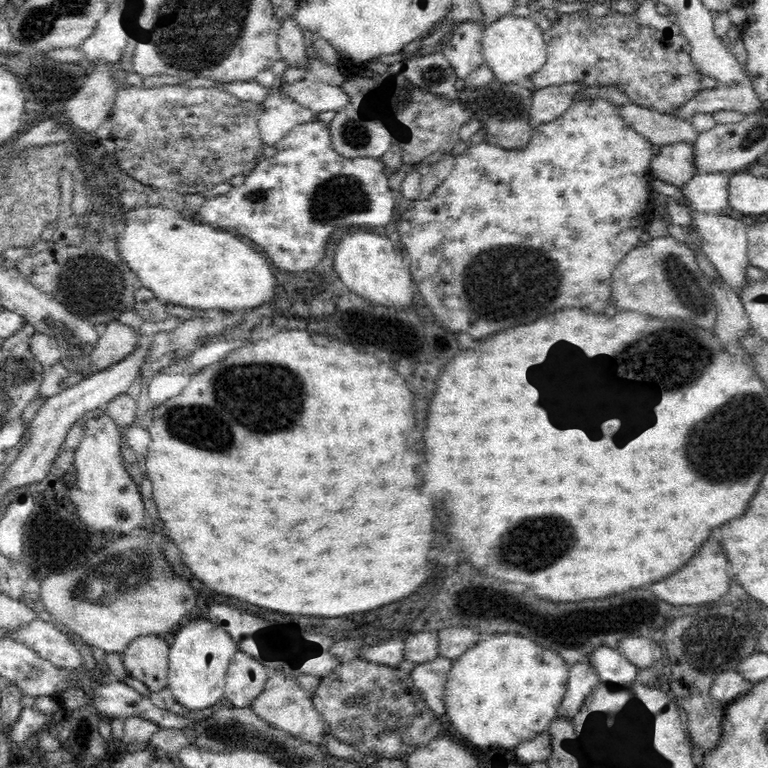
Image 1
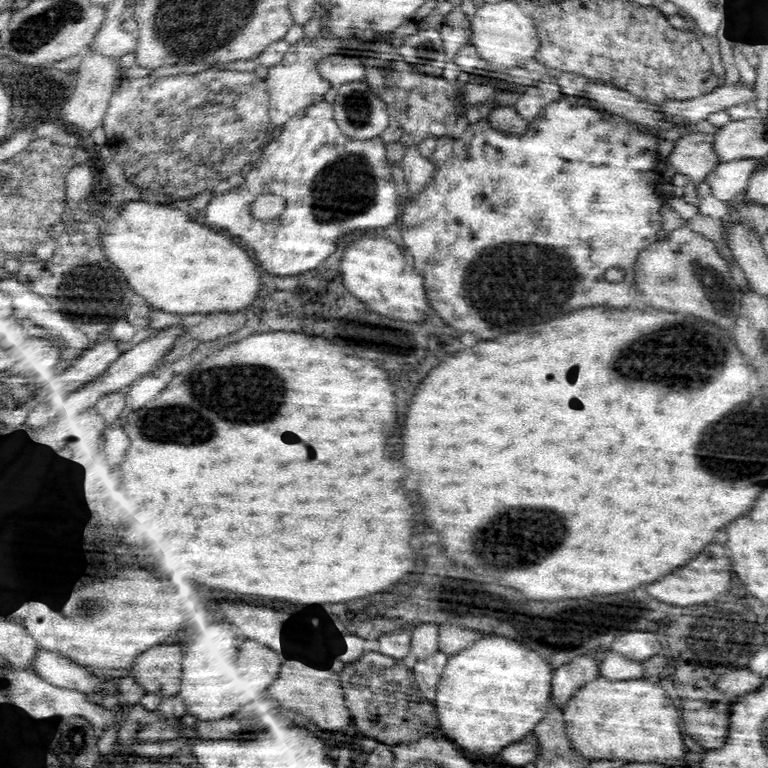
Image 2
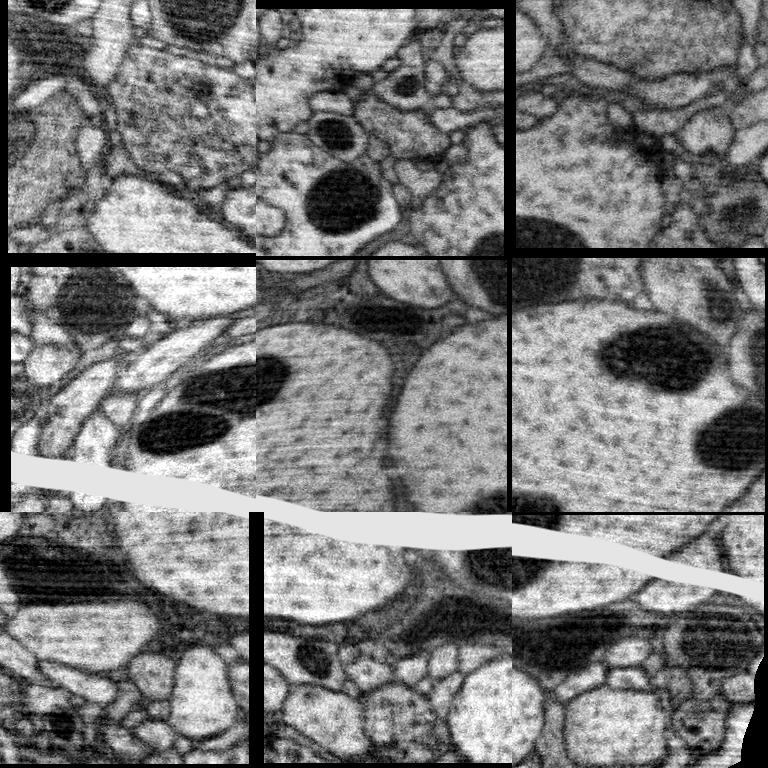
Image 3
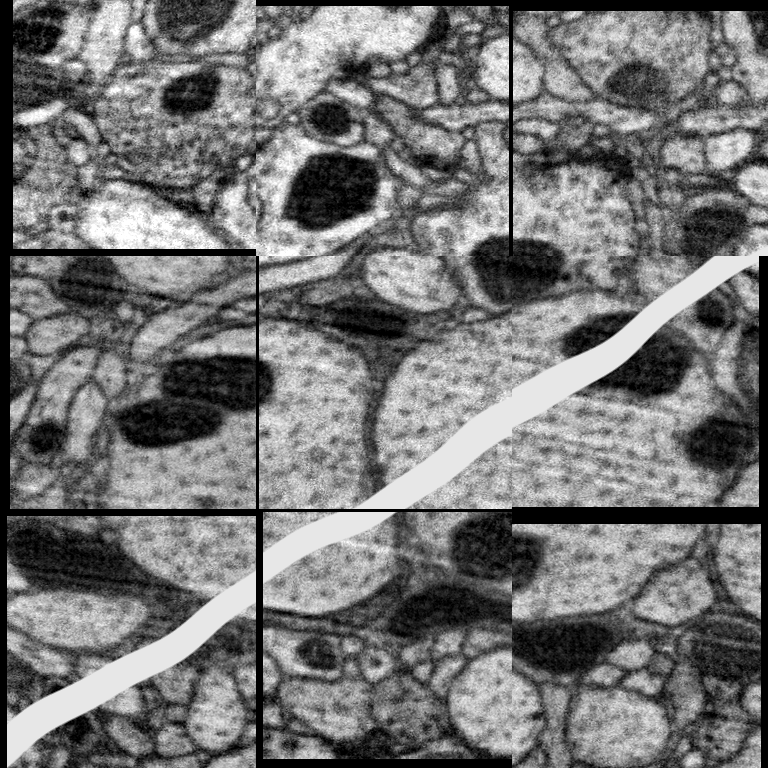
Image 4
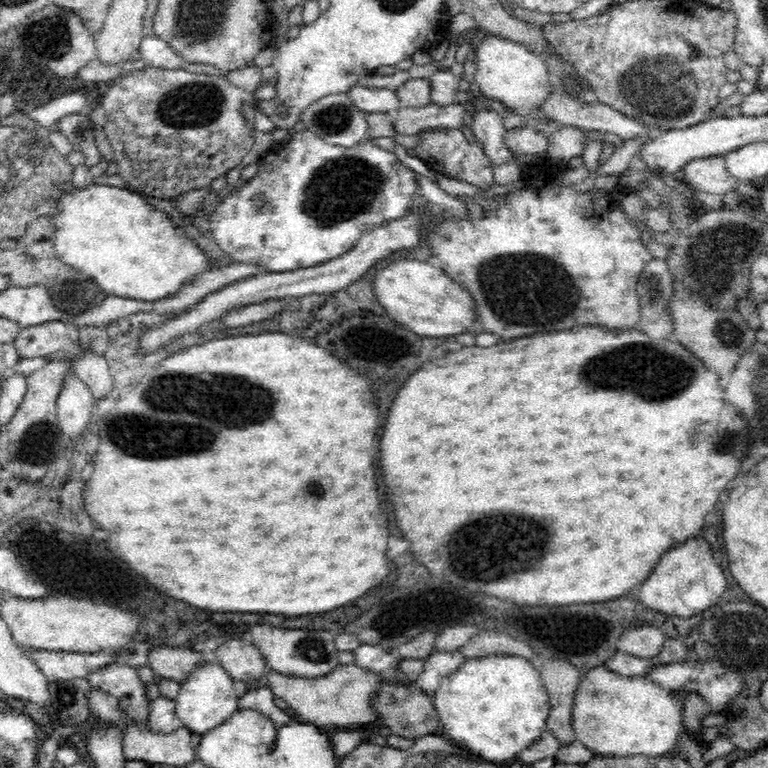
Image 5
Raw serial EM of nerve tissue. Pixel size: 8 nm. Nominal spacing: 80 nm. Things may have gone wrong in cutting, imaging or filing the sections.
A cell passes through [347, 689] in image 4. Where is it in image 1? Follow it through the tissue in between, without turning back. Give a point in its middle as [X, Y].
[284, 705]

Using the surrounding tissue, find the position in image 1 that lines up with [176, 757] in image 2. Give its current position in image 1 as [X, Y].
[163, 746]

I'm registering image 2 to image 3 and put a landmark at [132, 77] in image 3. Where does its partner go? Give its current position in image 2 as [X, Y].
[121, 108]

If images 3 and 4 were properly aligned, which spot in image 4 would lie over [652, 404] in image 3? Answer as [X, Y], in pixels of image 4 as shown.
[639, 407]

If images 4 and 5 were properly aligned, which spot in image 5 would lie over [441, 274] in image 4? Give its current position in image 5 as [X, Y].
[443, 295]

